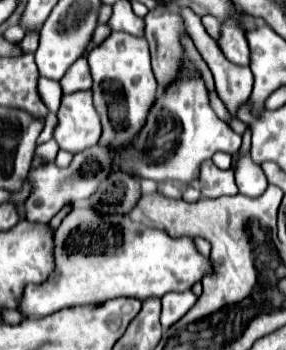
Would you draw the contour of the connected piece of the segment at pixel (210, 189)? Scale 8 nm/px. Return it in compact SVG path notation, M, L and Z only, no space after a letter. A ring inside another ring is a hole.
M211 160L201 164L199 190L203 198L219 198L219 196L235 196L237 184L233 178L233 170L221 170Z

